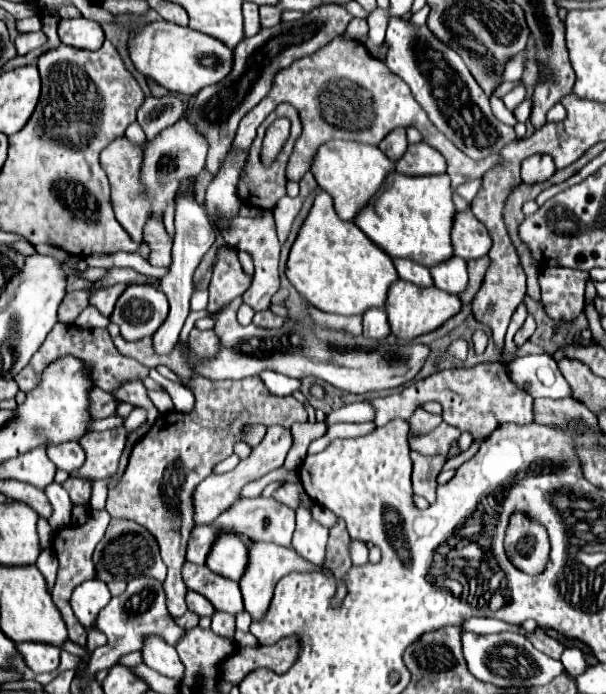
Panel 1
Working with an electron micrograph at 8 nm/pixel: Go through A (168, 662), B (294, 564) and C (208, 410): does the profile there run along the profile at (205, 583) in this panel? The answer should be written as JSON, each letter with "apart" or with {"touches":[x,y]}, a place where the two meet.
{"A":"apart","B":{"touches":[241,595]},"C":{"touches":[182,577]}}

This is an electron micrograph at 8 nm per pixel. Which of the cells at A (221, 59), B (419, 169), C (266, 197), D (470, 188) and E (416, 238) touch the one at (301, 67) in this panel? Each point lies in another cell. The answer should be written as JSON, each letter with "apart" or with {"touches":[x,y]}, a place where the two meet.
{"A":"apart","B":{"touches":[439,153]},"C":{"touches":[295,140]},"D":{"touches":[467,181]},"E":{"touches":[450,181]}}

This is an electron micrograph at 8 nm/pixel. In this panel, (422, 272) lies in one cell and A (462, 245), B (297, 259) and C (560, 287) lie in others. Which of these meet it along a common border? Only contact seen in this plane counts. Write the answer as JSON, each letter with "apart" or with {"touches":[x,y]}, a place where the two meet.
{"A":"apart","B":{"touches":[395,268]},"C":"apart"}

